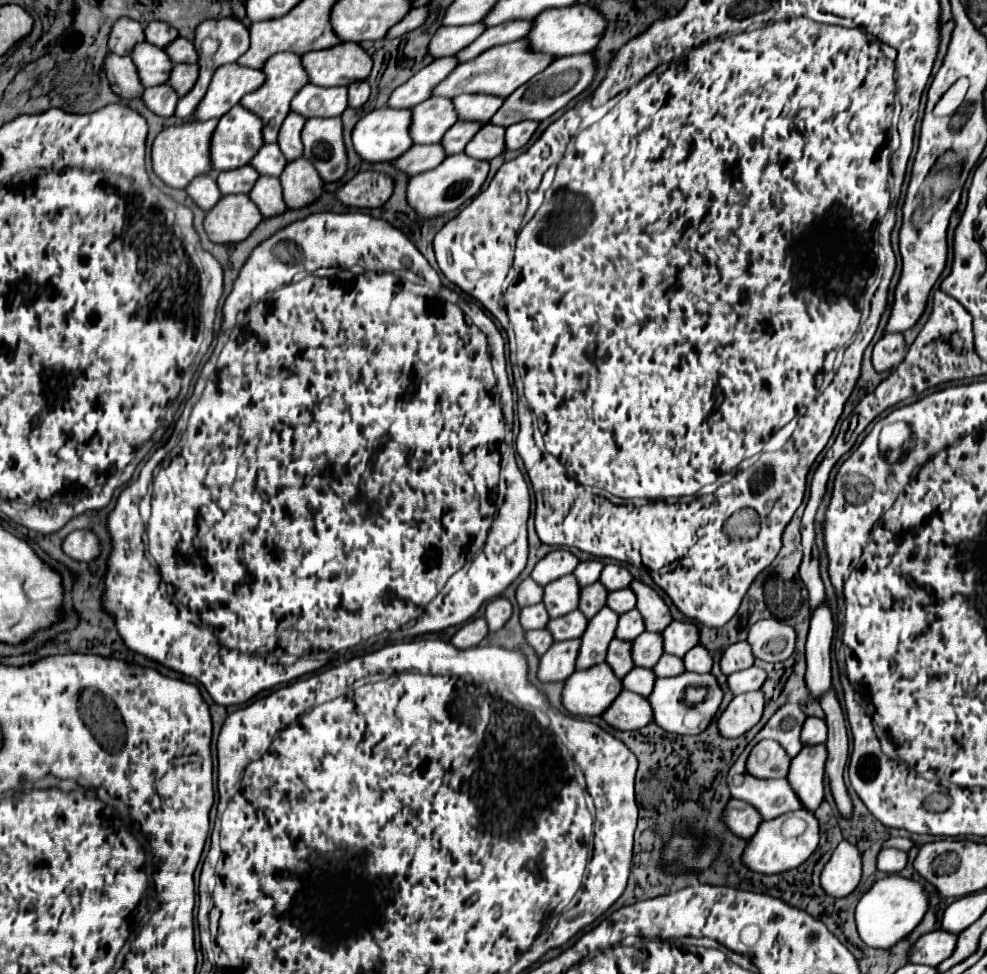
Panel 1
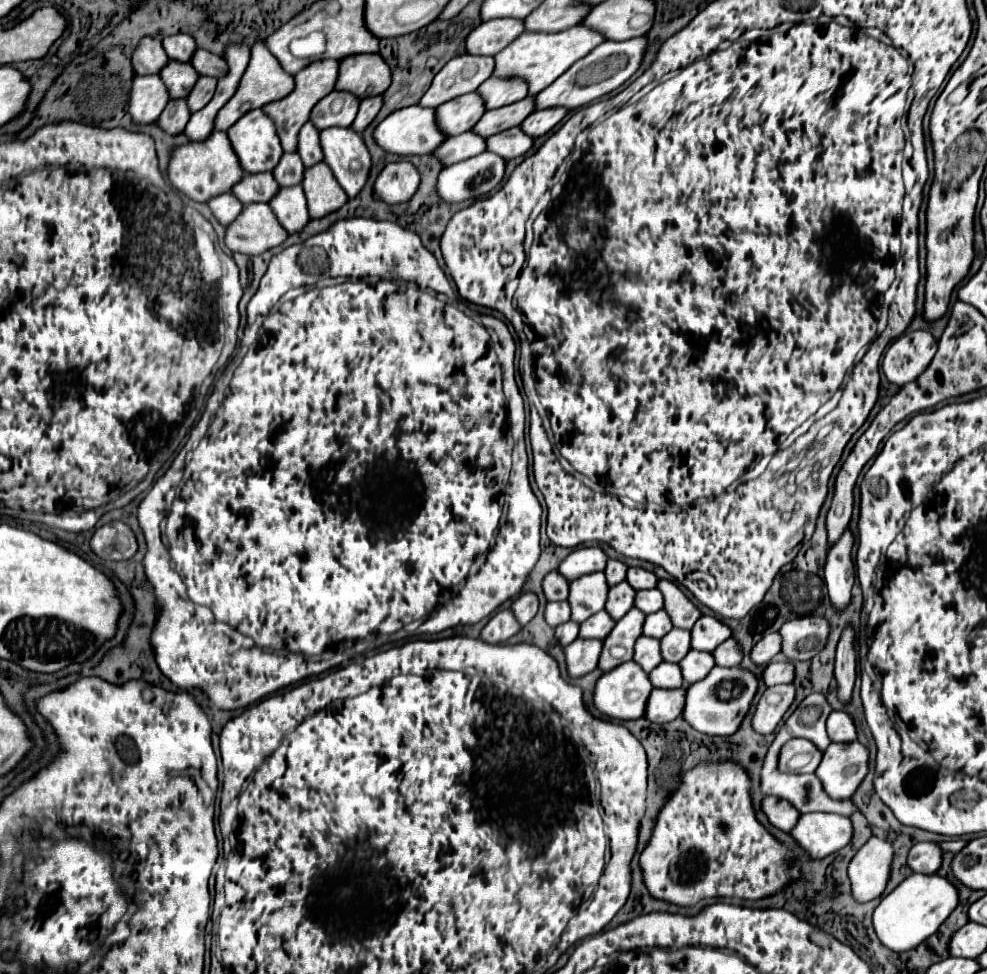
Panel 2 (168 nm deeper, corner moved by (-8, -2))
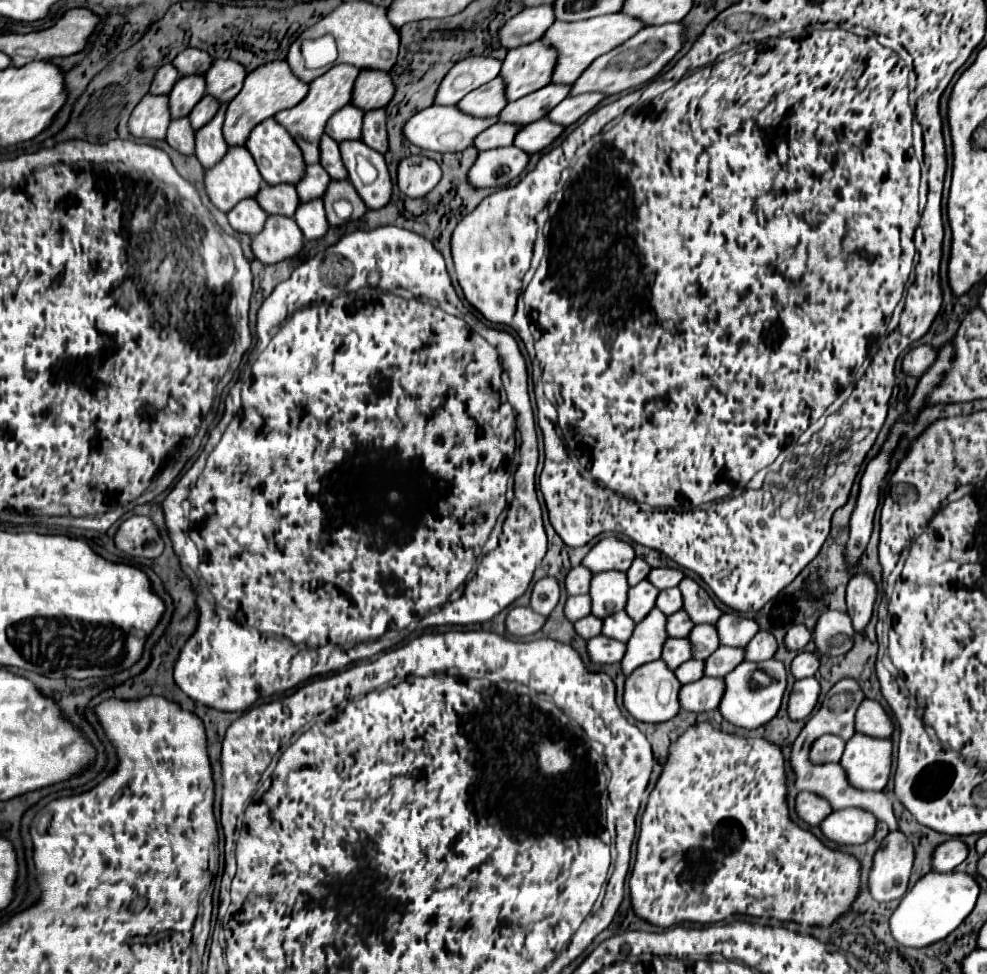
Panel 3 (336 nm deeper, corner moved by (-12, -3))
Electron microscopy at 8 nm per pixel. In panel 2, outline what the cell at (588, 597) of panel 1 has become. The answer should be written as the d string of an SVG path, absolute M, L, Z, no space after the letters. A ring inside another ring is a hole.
M622 581L620 585L610 587L606 611L612 613L612 619L616 621L622 619L634 607L634 597L636 597L636 589L632 589L628 581Z

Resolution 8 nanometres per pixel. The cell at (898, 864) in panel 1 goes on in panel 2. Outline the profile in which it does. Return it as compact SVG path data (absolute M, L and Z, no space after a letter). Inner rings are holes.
M916 843L908 853L908 865L914 873L932 875L942 865L942 849L938 843Z

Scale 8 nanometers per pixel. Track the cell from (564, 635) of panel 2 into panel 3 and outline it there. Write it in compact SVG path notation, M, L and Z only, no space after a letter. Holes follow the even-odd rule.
M586 616L586 618L578 620L578 622L574 624L574 628L576 628L576 634L578 634L578 636L582 636L584 640L590 640L590 638L594 638L594 636L600 634L602 620L596 618L596 616Z

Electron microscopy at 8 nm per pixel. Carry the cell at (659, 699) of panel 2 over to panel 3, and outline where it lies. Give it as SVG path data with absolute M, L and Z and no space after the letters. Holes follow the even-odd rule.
M700 678L700 682L690 682L680 688L680 710L686 712L706 712L706 708L716 708L724 692L722 678Z

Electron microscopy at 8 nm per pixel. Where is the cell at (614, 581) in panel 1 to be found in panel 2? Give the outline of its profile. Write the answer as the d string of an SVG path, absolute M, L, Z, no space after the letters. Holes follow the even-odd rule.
M630 567L626 581L628 581L634 589L640 591L640 589L654 589L660 579L658 579L652 571L646 571L646 569L640 569L640 567Z

